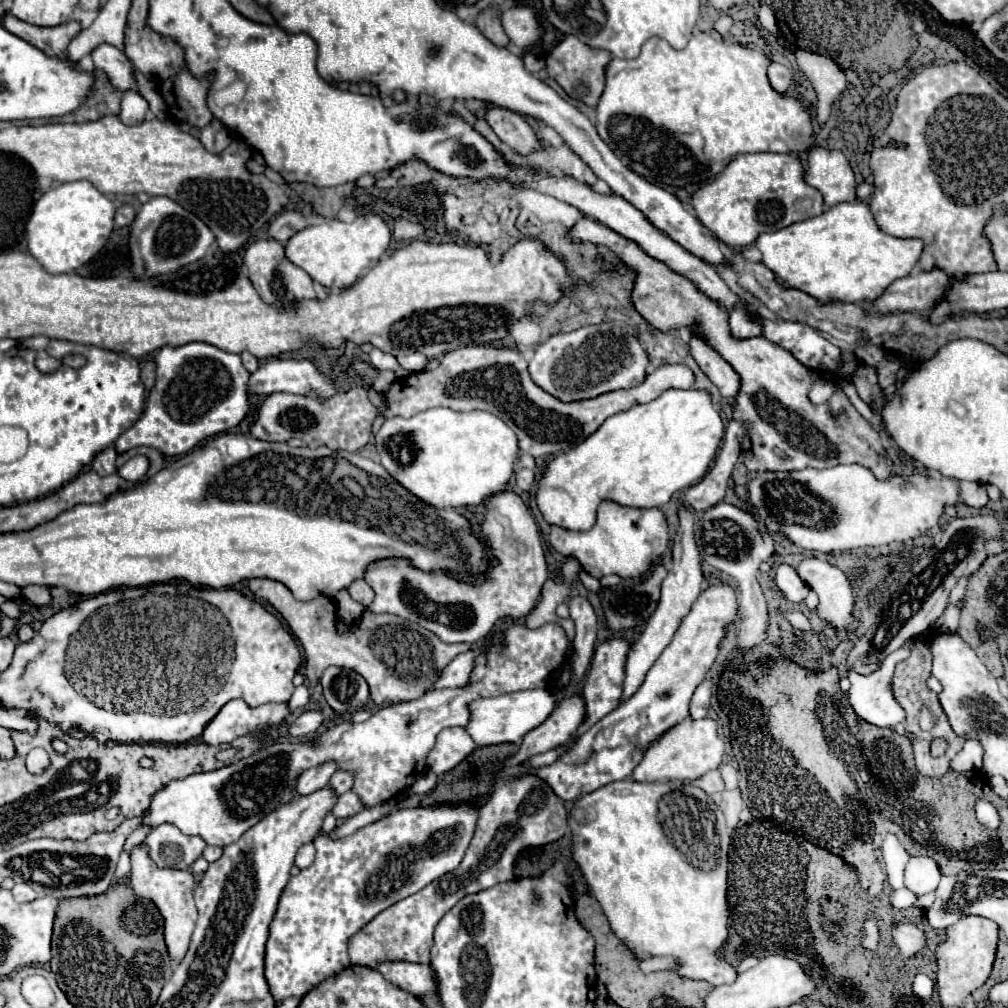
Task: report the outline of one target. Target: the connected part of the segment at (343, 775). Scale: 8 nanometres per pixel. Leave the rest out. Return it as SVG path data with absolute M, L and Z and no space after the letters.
M335 771L331 781L329 781L329 787L333 787L337 791L337 795L343 795L345 791L349 791L353 787L353 771Z

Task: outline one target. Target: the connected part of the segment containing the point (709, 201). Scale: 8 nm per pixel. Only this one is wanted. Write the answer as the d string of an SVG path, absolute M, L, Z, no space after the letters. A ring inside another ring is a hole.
M781 153L739 155L715 181L697 189L691 201L699 221L729 247L751 245L759 233L779 231L823 213L823 197L817 189L805 185L801 161L795 155Z

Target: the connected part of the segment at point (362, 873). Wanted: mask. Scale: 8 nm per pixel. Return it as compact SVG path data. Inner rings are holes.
M431 805L431 807L413 807L413 809L395 809L393 813L389 813L387 817L367 825L367 827L361 827L357 829L353 835L347 835L343 839L329 839L327 835L319 835L313 845L317 849L317 855L315 855L315 861L307 867L307 869L301 869L297 877L291 877L287 887L283 889L281 893L281 899L279 899L279 905L277 905L277 913L269 925L269 939L267 939L267 945L265 945L265 979L267 979L267 985L269 985L269 991L275 999L277 1005L281 1005L287 997L303 997L305 993L313 991L321 981L327 981L329 977L335 977L339 975L343 969L349 967L349 955L347 955L347 943L349 939L353 937L353 933L361 931L373 917L377 917L377 913L389 909L391 905L395 905L397 901L421 891L423 887L427 887L431 881L439 879L441 875L453 871L459 867L473 835L475 835L475 827L477 827L477 819L479 819L479 811L481 809L469 809L469 805Z

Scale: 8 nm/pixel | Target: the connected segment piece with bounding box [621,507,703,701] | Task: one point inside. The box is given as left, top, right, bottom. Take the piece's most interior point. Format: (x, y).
(682, 586)

